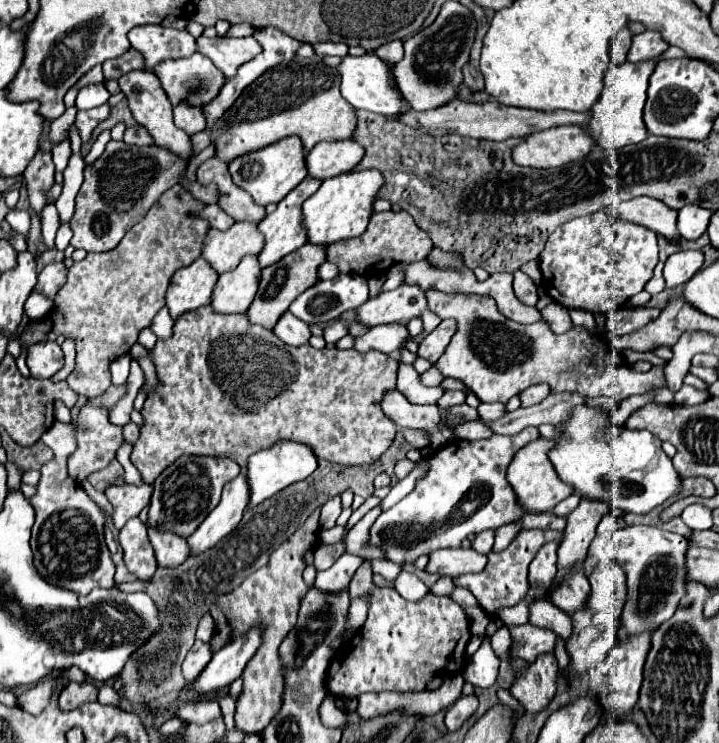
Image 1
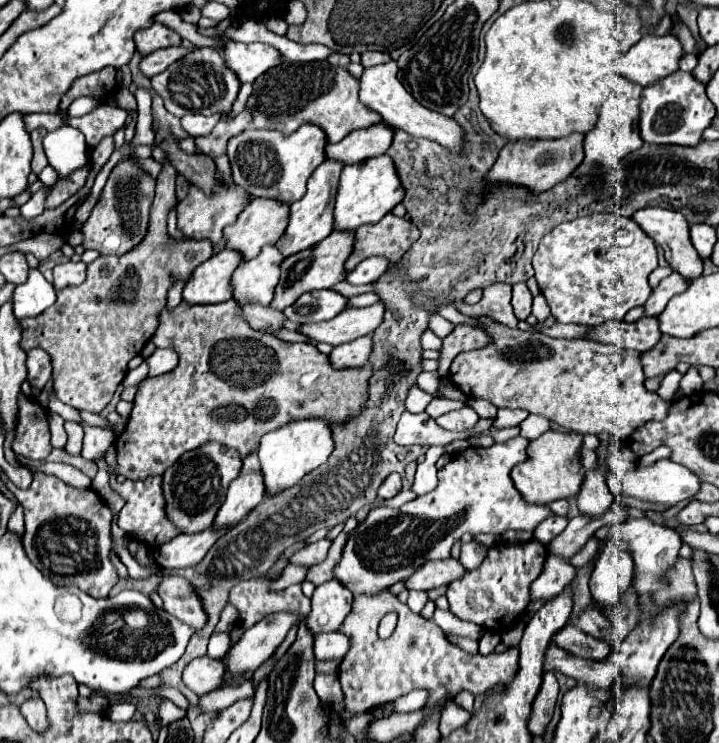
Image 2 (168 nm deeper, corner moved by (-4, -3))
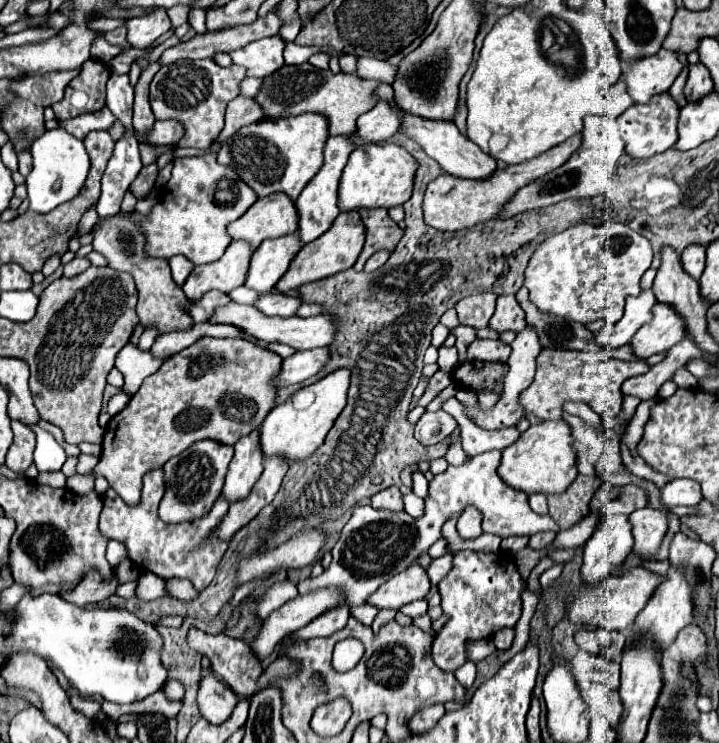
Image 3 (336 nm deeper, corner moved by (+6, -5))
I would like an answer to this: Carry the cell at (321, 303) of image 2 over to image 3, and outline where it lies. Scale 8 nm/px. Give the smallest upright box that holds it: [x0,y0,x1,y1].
[255,294,301,316]

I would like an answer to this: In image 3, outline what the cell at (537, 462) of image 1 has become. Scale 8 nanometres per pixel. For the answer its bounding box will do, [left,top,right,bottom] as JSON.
[499,420,577,494]

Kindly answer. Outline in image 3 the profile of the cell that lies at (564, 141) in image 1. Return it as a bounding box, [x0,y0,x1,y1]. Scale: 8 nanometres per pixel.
[423,134,581,232]

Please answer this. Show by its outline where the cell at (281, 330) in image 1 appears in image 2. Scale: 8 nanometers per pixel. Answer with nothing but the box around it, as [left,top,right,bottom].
[243,304,287,332]

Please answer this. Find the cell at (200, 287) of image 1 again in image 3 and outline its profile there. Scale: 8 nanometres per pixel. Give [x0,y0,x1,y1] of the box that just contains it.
[183,240,253,300]

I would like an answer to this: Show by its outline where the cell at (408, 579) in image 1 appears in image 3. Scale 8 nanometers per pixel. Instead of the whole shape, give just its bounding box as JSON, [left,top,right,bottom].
[401,600,427,618]

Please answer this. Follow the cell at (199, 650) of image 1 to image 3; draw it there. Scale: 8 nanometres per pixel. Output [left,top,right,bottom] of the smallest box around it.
[197,674,239,726]

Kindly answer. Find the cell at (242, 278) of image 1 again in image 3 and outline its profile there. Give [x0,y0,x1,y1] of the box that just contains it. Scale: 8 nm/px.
[245,232,301,294]

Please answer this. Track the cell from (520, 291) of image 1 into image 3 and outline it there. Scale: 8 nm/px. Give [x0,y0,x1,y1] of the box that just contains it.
[489,294,525,334]

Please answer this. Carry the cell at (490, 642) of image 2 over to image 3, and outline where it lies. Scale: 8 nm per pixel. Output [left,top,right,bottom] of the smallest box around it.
[453,660,475,688]

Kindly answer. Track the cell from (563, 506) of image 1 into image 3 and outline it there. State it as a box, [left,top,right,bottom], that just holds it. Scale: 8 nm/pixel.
[529,494,547,514]

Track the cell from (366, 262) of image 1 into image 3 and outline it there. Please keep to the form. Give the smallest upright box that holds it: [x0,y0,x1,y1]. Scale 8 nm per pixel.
[355,208,403,270]

